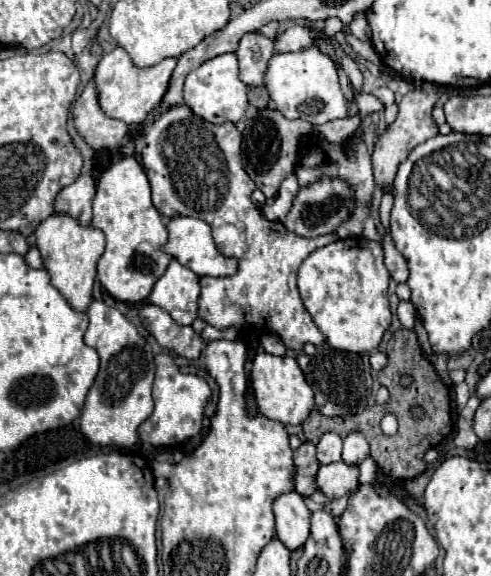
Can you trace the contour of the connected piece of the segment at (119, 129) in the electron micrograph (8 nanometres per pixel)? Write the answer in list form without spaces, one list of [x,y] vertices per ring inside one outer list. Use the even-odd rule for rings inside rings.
[[[91,79],[73,107],[75,127],[93,149],[115,149],[131,133],[131,125],[119,119],[111,119],[99,105],[99,93],[95,79]]]

